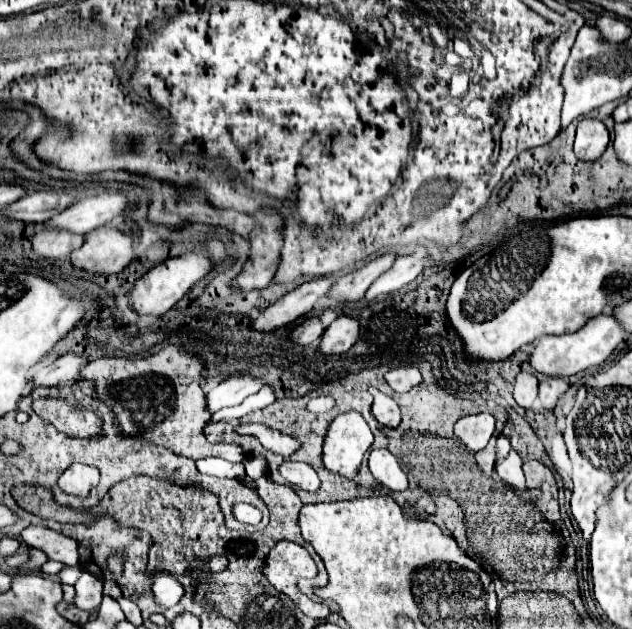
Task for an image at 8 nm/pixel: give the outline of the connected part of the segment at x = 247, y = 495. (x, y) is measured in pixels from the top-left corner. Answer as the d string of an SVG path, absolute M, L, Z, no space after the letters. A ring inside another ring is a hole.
M225 479L221 487L205 487L205 489L211 489L213 493L219 495L219 503L221 503L221 509L225 513L225 521L229 523L231 529L243 529L243 531L259 531L267 525L269 521L269 513L267 513L267 507L265 503L257 497L257 493L249 487L245 487L239 479ZM235 503L249 503L249 505L255 505L257 509L261 509L263 513L263 519L259 525L245 525L245 523L239 523L235 517L233 517L233 505Z

